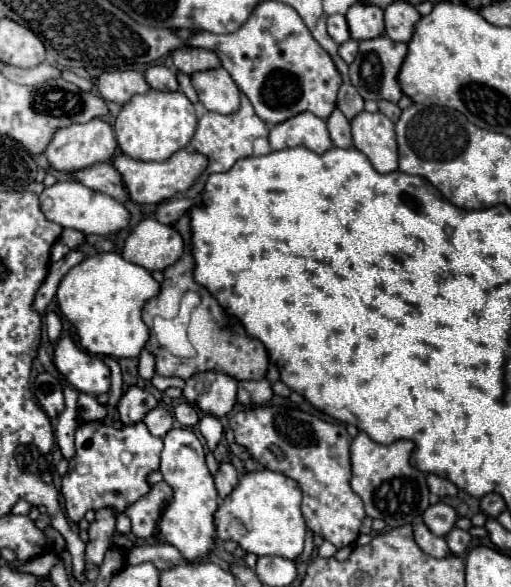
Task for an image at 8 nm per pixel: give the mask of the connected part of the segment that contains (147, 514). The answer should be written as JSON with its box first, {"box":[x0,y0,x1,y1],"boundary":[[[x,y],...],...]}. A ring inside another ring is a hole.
{"box":[125,481,173,537],"boundary":[[[161,481],[161,483],[153,485],[151,491],[143,499],[135,501],[131,507],[125,509],[125,515],[133,523],[135,537],[153,535],[153,525],[155,525],[157,517],[161,515],[161,503],[167,503],[171,499],[171,495],[173,495],[171,487],[165,481]]]}

